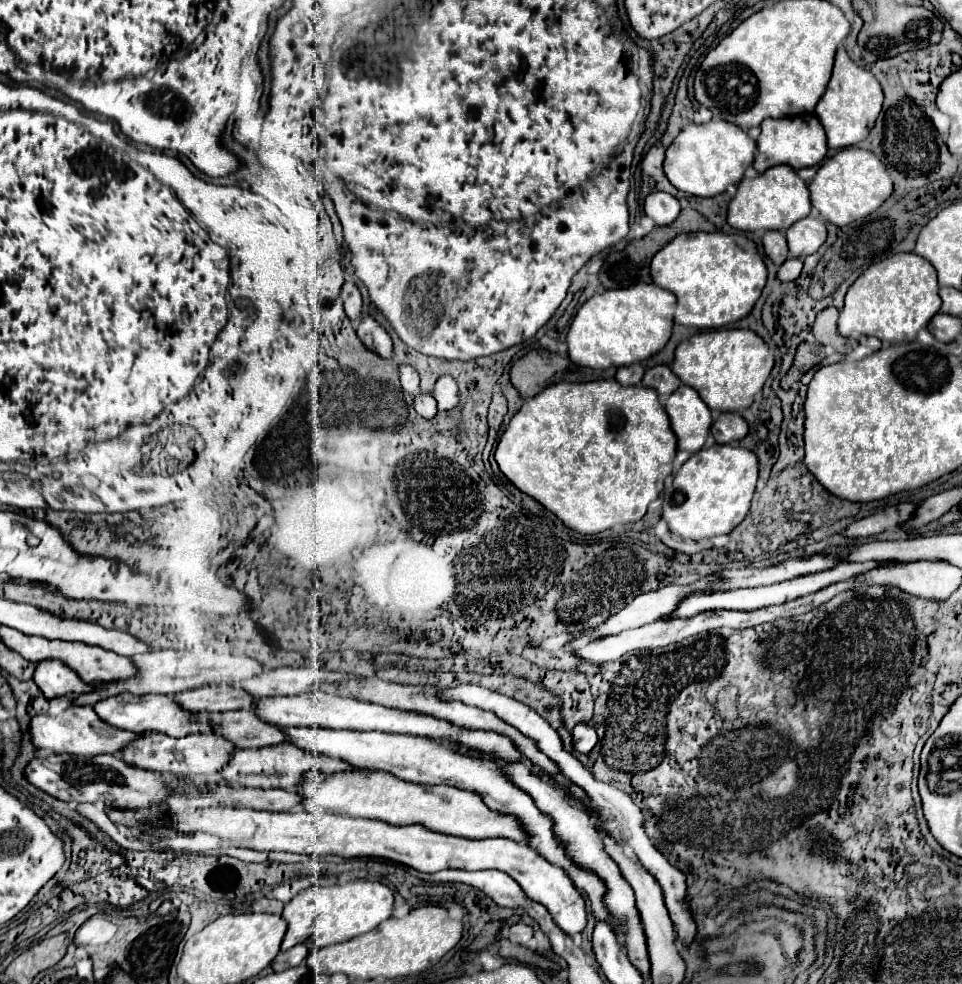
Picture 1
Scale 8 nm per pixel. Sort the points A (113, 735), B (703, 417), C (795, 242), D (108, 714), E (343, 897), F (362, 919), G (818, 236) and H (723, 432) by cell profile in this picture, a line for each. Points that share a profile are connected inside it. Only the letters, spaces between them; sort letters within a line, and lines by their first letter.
A
B
C G
D
E F
H

